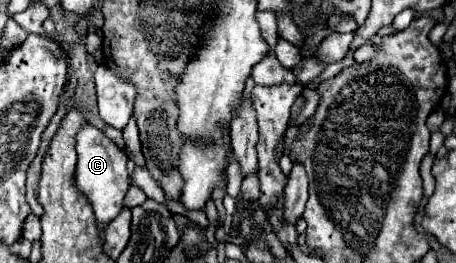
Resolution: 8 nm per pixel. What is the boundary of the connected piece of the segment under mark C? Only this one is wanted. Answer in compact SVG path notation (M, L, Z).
M87 124L77 134L77 170L75 184L89 198L95 218L101 226L107 226L123 208L123 198L131 186L131 178L127 172L127 156L125 152L113 144L103 130Z

